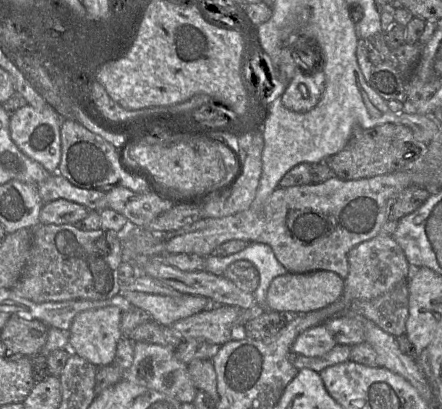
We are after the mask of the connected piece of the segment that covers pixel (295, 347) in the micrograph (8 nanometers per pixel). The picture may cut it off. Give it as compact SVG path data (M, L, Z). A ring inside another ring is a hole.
M321 323L300 333L291 346L291 353L306 357L320 357L336 345L332 334L325 324Z

